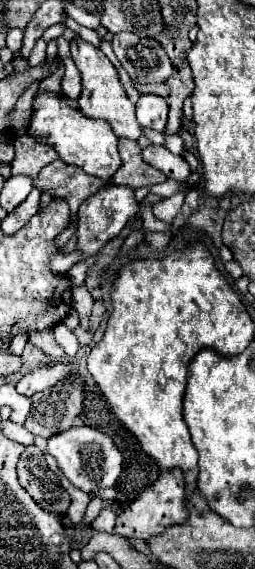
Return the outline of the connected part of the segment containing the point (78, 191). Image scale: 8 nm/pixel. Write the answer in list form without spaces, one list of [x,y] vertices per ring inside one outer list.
[[[53,160],[45,168],[41,168],[37,178],[33,178],[33,184],[41,192],[49,192],[53,198],[67,200],[67,204],[71,208],[69,226],[75,224],[75,214],[77,214],[79,204],[85,198],[89,198],[105,188],[105,182],[101,178],[91,176],[85,170],[65,164],[61,160]]]

